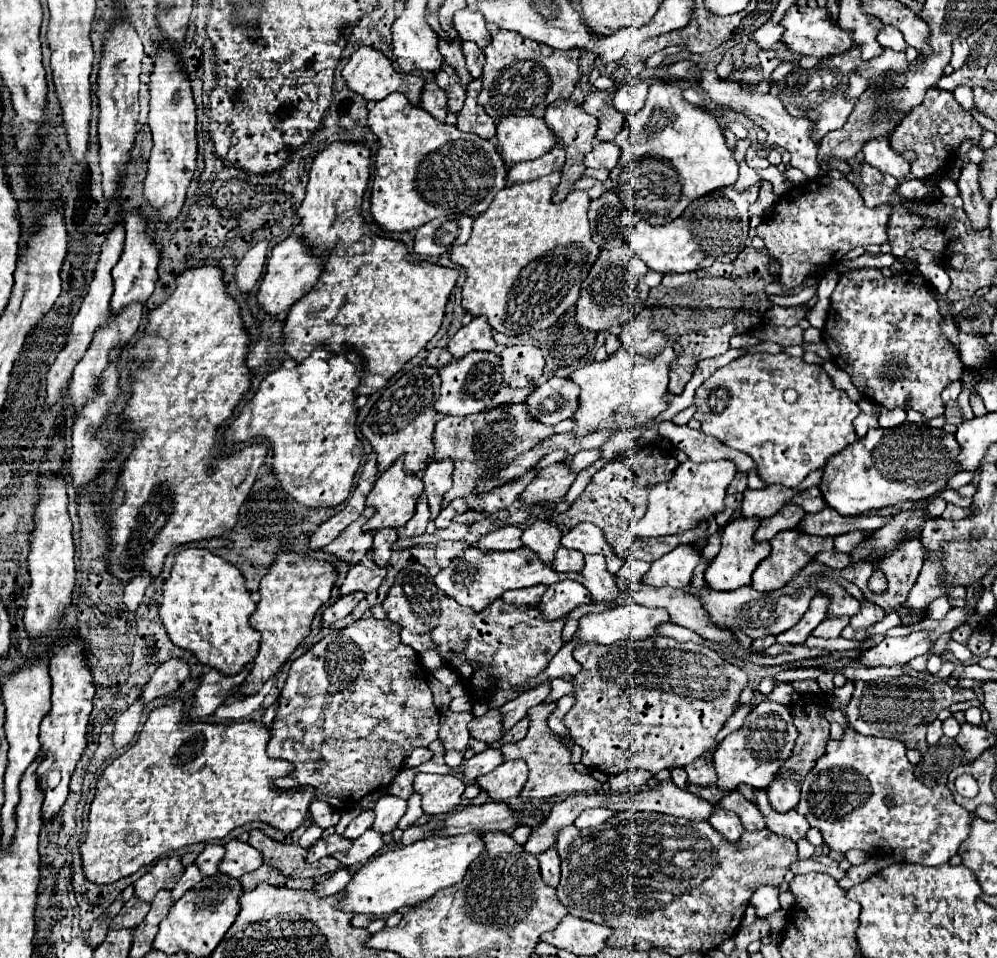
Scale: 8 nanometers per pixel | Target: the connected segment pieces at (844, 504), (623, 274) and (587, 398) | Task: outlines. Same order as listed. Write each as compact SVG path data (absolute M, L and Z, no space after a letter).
M904 423L896 429L870 429L864 439L832 455L824 465L820 491L828 507L842 517L852 517L882 507L912 503L940 493L948 479L960 471L954 461L960 453L954 435L942 433L922 423Z
M626 245L612 251L602 251L580 285L580 299L576 303L578 325L586 327L588 331L602 333L636 317L644 309L650 291L650 287L644 283L646 271L648 267L642 263L642 259L636 257Z
M680 345L666 347L664 353L660 353L654 359L646 359L640 355L634 355L620 347L614 355L610 355L602 363L586 365L570 375L570 379L580 387L580 405L576 413L572 415L572 421L576 423L570 431L572 437L584 437L594 431L624 431L634 429L638 425L644 425L646 421L652 421L658 413L662 413L668 407L668 369L670 361L676 359L680 351Z

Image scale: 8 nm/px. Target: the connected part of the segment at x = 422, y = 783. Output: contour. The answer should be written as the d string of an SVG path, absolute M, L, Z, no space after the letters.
M418 773L414 777L414 793L422 797L422 809L426 815L452 813L462 803L464 783L456 775L428 775Z

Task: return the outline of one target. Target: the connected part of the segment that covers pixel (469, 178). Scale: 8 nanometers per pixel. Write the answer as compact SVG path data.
M400 93L388 95L386 99L378 101L378 103L370 109L370 113L368 113L368 127L370 127L370 131L376 135L376 141L378 141L376 173L374 173L372 197L370 197L370 201L372 201L370 213L372 213L372 217L374 217L374 221L376 221L376 225L380 225L384 231L412 231L412 229L418 229L418 227L422 227L424 223L428 223L428 221L432 221L432 219L436 219L436 217L450 217L450 219L452 219L452 217L462 217L462 215L466 215L466 217L476 217L476 215L484 213L484 211L488 209L490 201L494 199L494 195L496 195L500 189L506 187L506 165L504 165L504 161L500 159L500 155L498 155L498 151L496 151L496 147L494 147L492 141L480 139L480 137L476 137L474 133L462 133L462 131L458 131L458 129L452 127L452 125L438 123L438 121L436 121L430 113L426 113L422 107L410 105L408 99L406 99L404 95L400 95Z

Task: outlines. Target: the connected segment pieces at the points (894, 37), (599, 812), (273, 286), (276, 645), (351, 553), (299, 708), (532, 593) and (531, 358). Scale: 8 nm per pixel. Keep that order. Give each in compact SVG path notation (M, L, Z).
M884 27L878 35L878 41L880 41L880 45L884 45L888 49L894 49L894 51L904 51L906 49L904 37L894 27Z
M586 809L584 813L580 813L574 821L574 825L578 829L584 829L584 827L594 827L594 825L600 825L604 823L608 817L612 817L614 811L610 809Z
M288 237L272 249L272 255L266 265L266 275L264 275L260 291L256 295L258 307L264 313L276 317L276 315L288 311L296 301L300 301L316 285L316 279L320 277L324 263L320 257L312 257L312 253L308 253L308 251L310 249L304 245L304 241L300 237Z
M284 551L272 563L270 571L260 581L260 603L250 617L250 627L260 631L260 649L254 659L254 667L240 685L242 695L254 695L262 685L290 659L294 649L310 631L310 623L316 611L330 599L330 591L336 581L336 571L330 563L300 557L298 553Z
M364 509L360 519L348 525L330 545L324 547L324 551L340 561L356 565L372 549L372 533L362 531L362 525L372 517L372 513L372 509Z
M370 617L332 631L290 665L270 727L272 737L266 753L272 759L284 759L294 765L292 773L274 781L278 789L288 791L310 785L318 801L328 803L336 811L346 811L350 803L360 801L380 787L388 787L414 749L428 747L438 739L438 729L438 707L428 687L428 675L418 665L416 651L400 641L400 625Z
M534 585L534 587L526 587L526 589L518 589L518 591L508 591L508 593L502 595L502 599L508 605L532 609L532 607L538 605L544 591L546 591L546 585Z
M534 345L506 347L504 351L500 351L500 363L502 363L504 385L516 389L536 387L542 379L544 357L542 351Z

